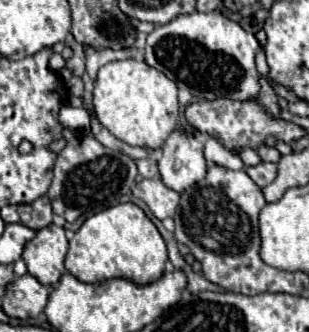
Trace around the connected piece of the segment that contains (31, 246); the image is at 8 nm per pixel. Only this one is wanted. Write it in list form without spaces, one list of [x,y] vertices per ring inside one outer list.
[[[48,224],[46,228],[40,228],[24,246],[22,260],[28,266],[28,272],[38,278],[42,284],[52,286],[58,284],[58,280],[64,274],[64,256],[68,250],[68,240],[62,226]]]

